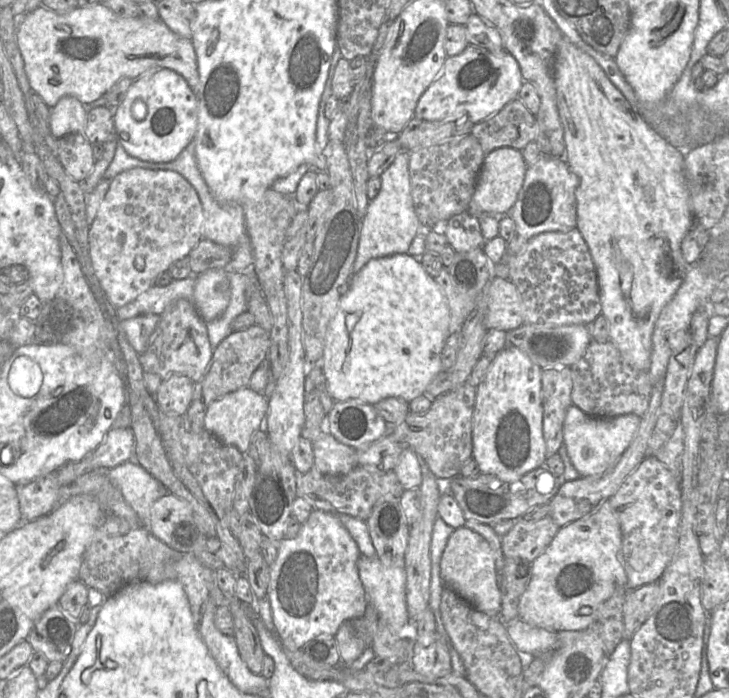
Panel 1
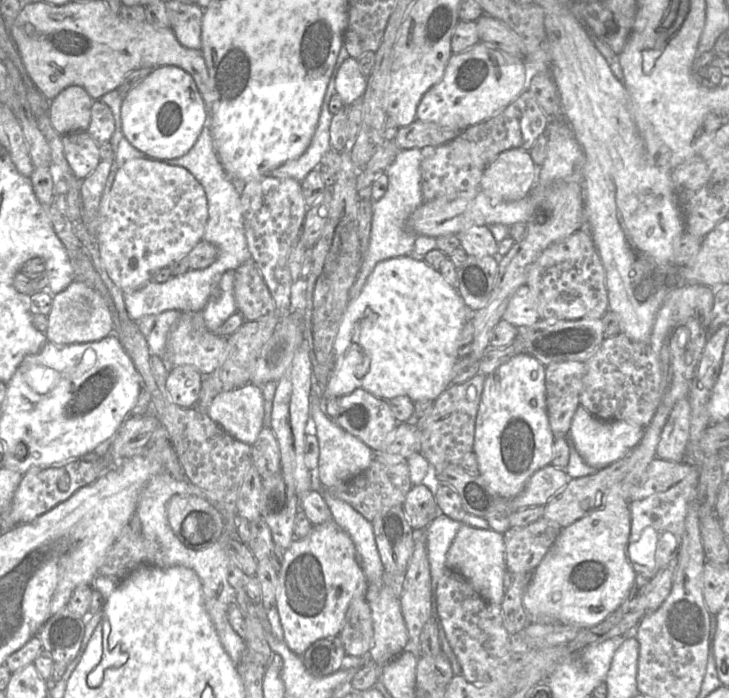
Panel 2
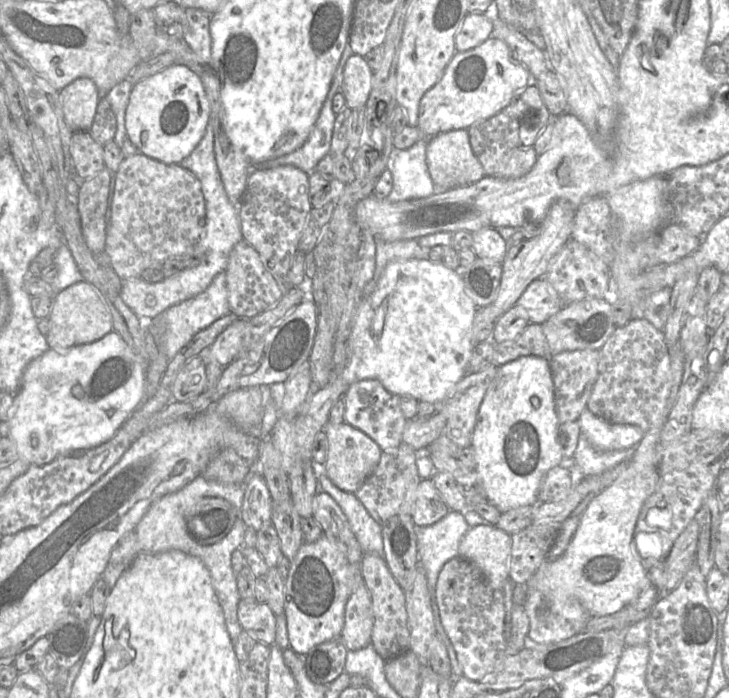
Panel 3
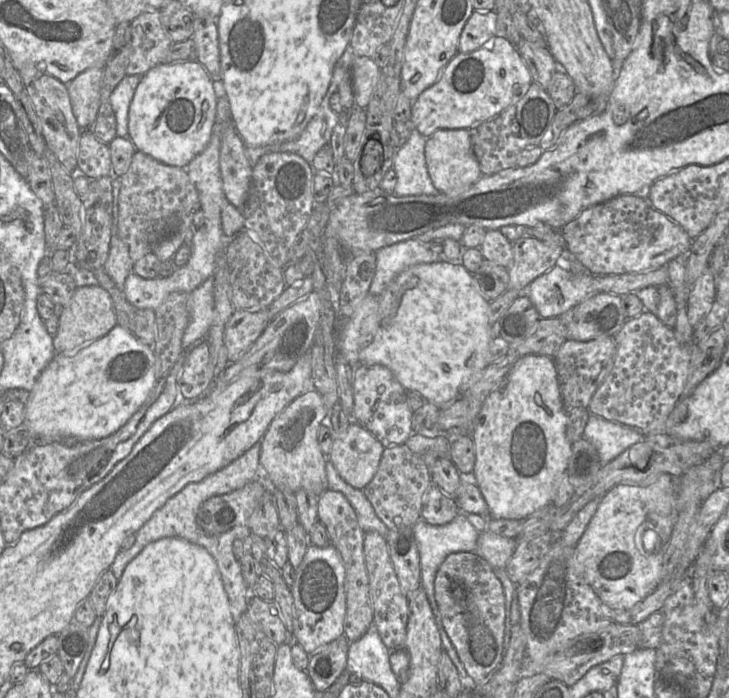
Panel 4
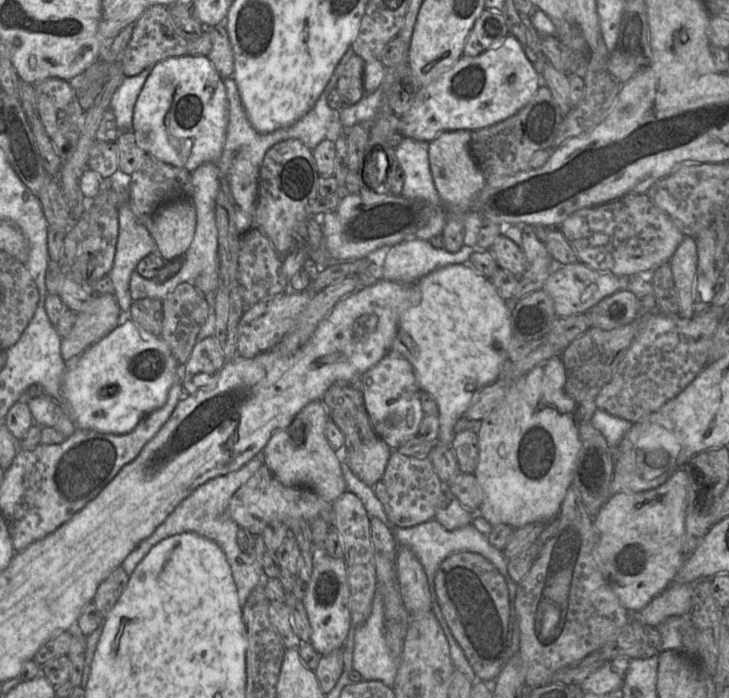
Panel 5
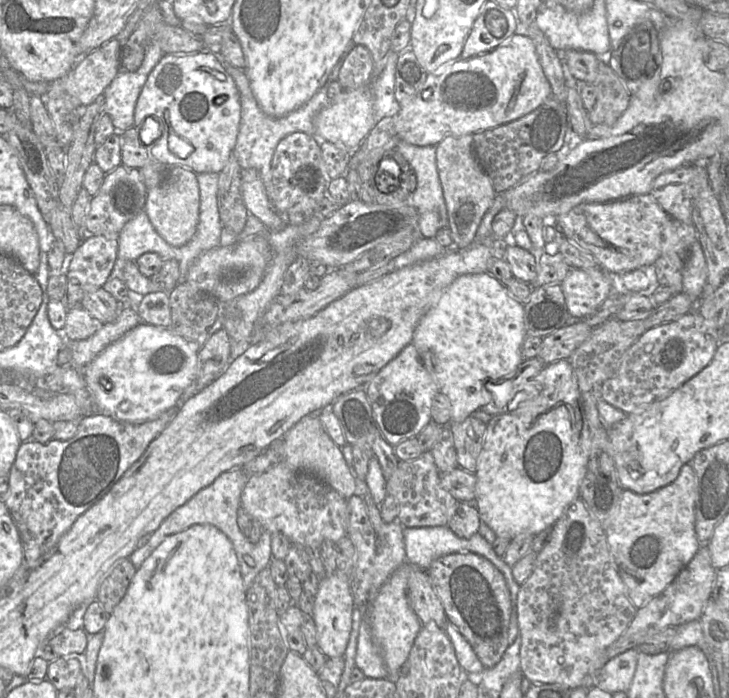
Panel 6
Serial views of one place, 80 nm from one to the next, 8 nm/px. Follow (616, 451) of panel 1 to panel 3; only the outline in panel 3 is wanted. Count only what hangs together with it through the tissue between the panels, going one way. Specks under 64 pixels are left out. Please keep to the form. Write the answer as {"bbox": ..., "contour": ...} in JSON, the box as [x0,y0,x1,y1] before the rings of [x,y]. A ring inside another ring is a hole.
{"bbox":[577,407,644,451],"contour":[[[587,407],[577,420],[581,434],[599,451],[636,447],[644,435],[644,431],[636,425],[608,422],[593,414]]]}

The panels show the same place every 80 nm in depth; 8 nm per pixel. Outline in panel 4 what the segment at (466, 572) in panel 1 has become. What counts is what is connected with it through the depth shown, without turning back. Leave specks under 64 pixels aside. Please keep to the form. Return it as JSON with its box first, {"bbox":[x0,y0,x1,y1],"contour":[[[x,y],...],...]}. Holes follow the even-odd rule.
{"bbox":[475,530,516,568],"contour":[[[489,530],[480,532],[475,552],[495,568],[505,568],[515,551],[516,539],[497,535]]]}

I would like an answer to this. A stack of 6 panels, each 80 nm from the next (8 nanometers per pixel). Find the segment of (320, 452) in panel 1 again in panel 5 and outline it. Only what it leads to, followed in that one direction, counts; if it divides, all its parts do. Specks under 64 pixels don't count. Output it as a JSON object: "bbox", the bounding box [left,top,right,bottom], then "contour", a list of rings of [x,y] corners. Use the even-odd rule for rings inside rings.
{"bbox":[344,438,391,486],"contour":[[[380,438],[363,440],[357,450],[348,451],[344,461],[361,481],[373,486],[384,474],[391,451]]]}

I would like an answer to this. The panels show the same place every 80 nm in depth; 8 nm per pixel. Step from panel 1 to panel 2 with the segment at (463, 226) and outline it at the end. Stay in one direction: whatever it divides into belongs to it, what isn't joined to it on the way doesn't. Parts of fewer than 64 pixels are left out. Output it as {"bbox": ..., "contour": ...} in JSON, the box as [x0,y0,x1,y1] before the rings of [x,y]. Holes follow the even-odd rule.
{"bbox":[458,225,498,257],"contour":[[[474,225],[468,229],[458,232],[460,247],[470,256],[497,257],[498,242],[493,237],[489,226]]]}

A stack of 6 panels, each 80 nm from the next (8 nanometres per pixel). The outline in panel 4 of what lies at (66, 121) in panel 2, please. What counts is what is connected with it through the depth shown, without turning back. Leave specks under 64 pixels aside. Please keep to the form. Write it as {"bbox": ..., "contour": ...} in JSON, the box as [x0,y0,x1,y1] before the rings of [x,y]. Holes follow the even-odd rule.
{"bbox":[67,67,104,130],"contour":[[[91,67],[67,83],[72,111],[82,130],[90,130],[96,120],[103,73],[104,67]]]}

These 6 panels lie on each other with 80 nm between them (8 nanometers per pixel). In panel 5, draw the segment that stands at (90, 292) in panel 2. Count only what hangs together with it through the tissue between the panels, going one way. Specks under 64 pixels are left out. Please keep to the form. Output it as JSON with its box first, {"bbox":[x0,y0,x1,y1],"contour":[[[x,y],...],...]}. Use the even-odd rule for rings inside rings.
{"bbox":[61,294,120,366],"contour":[[[96,294],[77,312],[71,332],[62,338],[61,357],[68,366],[117,325],[120,309],[112,294]]]}

